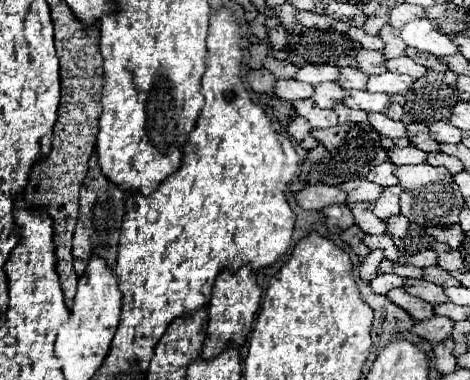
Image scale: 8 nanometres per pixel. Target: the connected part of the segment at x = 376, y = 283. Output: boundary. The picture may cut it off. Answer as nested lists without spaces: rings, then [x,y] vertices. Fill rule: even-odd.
[[[381,274],[371,280],[371,288],[377,294],[387,294],[391,288],[399,288],[403,282],[405,282],[405,278],[397,276],[397,274]]]

